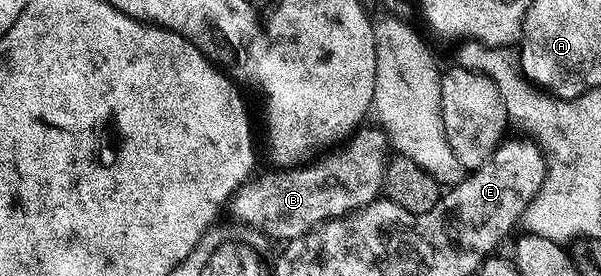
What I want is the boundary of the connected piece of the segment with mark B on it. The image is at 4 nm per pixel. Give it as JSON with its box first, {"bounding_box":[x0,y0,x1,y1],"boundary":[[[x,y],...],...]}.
{"bounding_box":[229,128,389,243],"boundary":[[[367,128],[356,129],[340,148],[344,148],[340,153],[331,153],[320,161],[317,159],[286,171],[271,171],[275,173],[248,181],[231,197],[229,214],[232,219],[267,237],[276,237],[282,243],[295,243],[325,221],[358,213],[366,205],[372,205],[383,192],[389,142],[382,128]]]}

